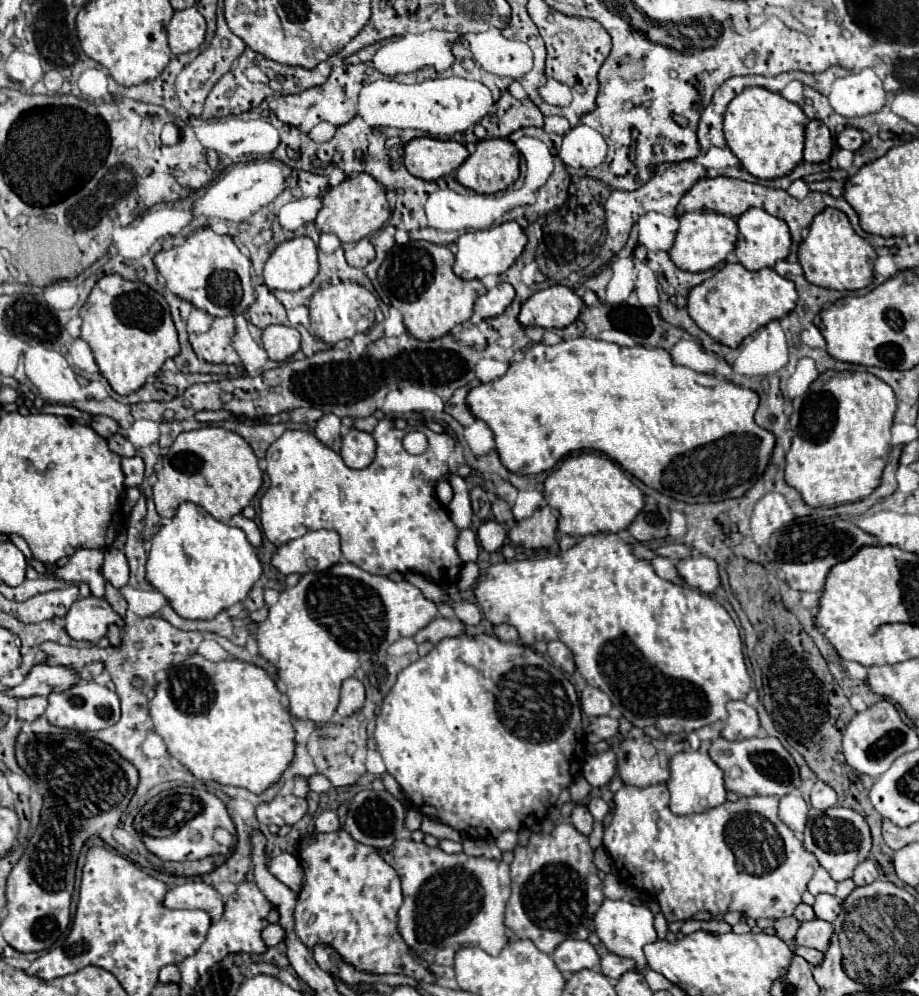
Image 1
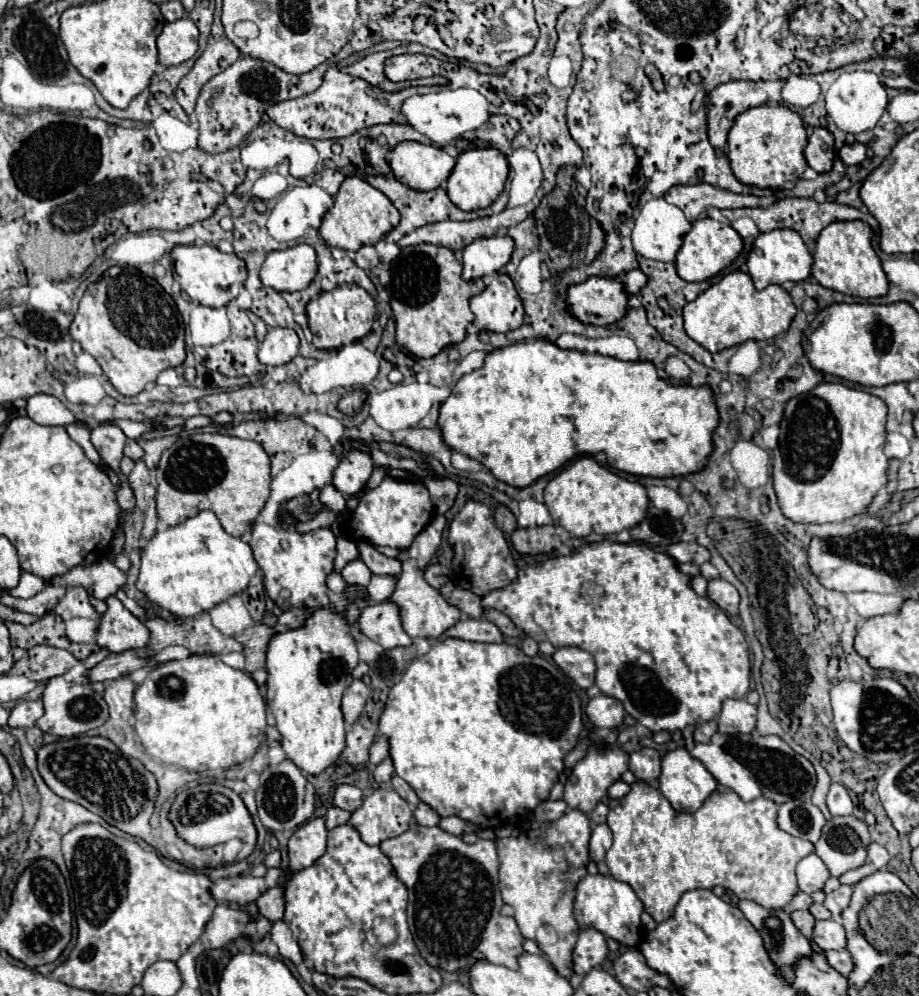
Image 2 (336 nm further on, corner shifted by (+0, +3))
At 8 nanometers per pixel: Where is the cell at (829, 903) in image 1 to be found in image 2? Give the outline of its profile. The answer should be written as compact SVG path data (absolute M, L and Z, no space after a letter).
M841 884L837 890L833 890L833 892L829 892L827 896L825 896L825 902L823 902L823 906L833 914L833 918L837 918L839 920L839 916L841 916L841 912L849 906L849 900L851 900L851 892L853 892L853 888L851 886L845 886L845 884Z

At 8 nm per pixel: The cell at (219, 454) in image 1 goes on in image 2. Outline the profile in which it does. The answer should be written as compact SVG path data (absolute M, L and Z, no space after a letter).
M201 432L181 436L169 450L163 452L161 462L155 468L155 474L159 484L157 516L167 526L181 524L189 516L195 516L199 510L211 510L231 536L243 536L269 498L269 482L271 482L269 456L253 440L243 440L243 438L223 436L223 434L201 434Z

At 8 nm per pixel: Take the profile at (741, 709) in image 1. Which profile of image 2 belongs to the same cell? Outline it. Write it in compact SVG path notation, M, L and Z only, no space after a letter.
M725 700L723 710L719 714L719 732L723 734L749 734L755 730L757 722L757 706L747 700Z

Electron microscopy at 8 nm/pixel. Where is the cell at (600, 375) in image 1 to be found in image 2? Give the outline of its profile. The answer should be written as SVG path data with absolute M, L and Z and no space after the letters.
M529 340L529 342L515 342L511 346L499 348L489 352L489 356L485 358L483 368L473 370L471 374L465 374L451 390L451 396L441 404L439 410L439 428L443 434L443 440L449 448L463 452L479 462L483 462L497 480L509 484L509 486L517 486L517 488L525 488L531 482L535 482L537 478L555 472L557 468L561 468L565 462L569 462L575 456L581 454L599 454L603 452L607 456L607 462L611 468L617 468L621 472L627 474L635 474L635 476L653 476L653 478L673 478L673 476L685 476L685 474L695 474L701 472L707 466L707 460L711 456L711 432L715 432L715 428L719 426L719 410L715 404L715 394L711 390L711 386L689 386L689 384L675 384L669 380L663 380L657 376L657 368L653 362L625 362L613 356L601 356L601 354L589 354L589 352L579 352L579 350L565 350L559 348L555 342L551 340Z

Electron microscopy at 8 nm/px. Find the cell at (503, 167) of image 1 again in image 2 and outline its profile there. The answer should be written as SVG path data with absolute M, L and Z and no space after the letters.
M473 148L457 156L457 164L447 182L447 194L451 202L461 210L479 210L487 208L505 188L509 176L509 164L503 152L497 148Z

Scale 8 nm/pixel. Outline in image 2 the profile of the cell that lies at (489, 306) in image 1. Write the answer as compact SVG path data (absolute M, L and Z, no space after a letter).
M495 272L483 278L485 290L471 298L471 312L475 314L473 324L482 330L491 332L509 332L523 324L523 302L515 290L513 280L507 274Z

